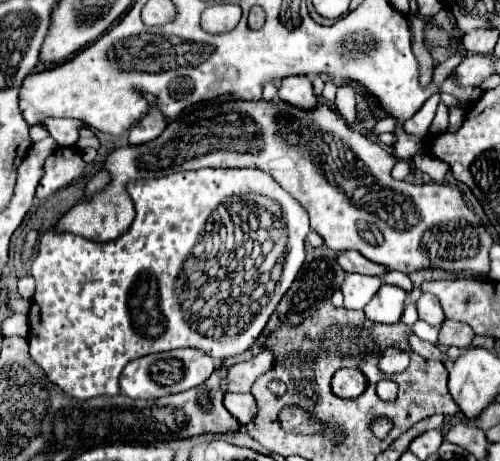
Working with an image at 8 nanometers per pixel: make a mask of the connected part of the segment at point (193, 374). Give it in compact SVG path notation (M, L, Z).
M181 348L181 350L149 354L125 366L125 372L121 374L121 394L129 398L149 400L149 398L161 398L161 396L185 392L197 384L203 384L211 376L213 368L215 368L213 358L197 348Z

